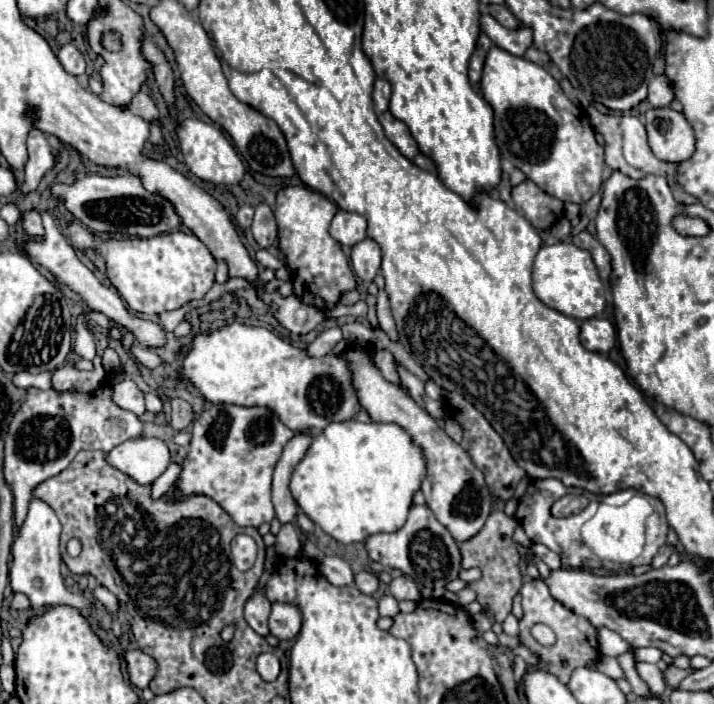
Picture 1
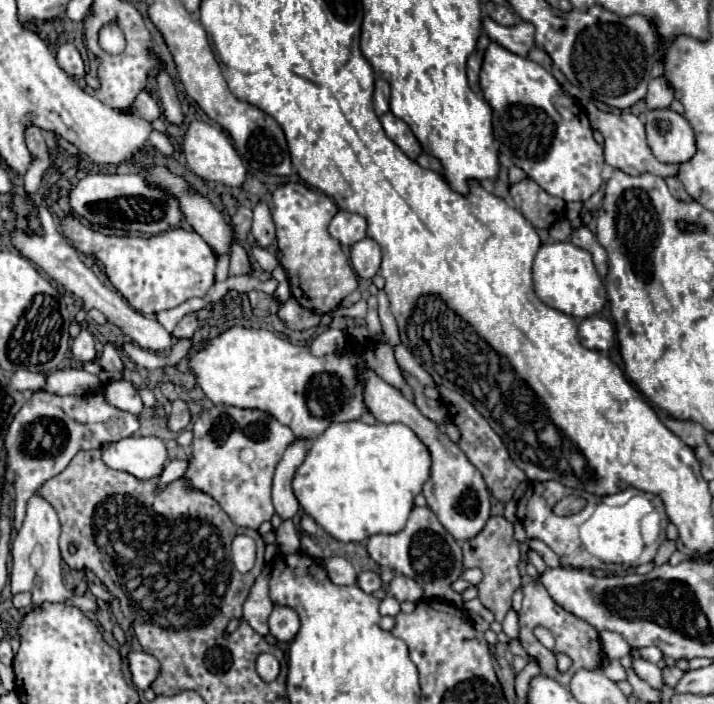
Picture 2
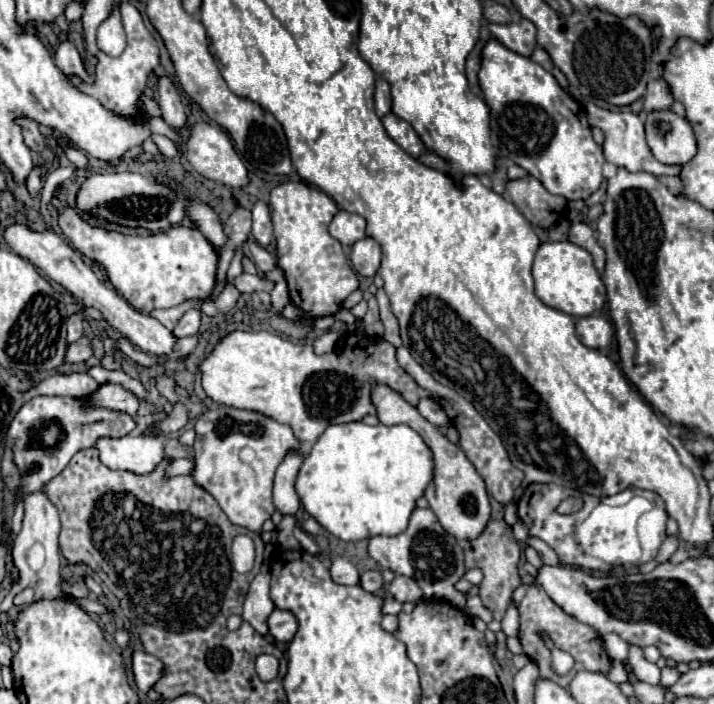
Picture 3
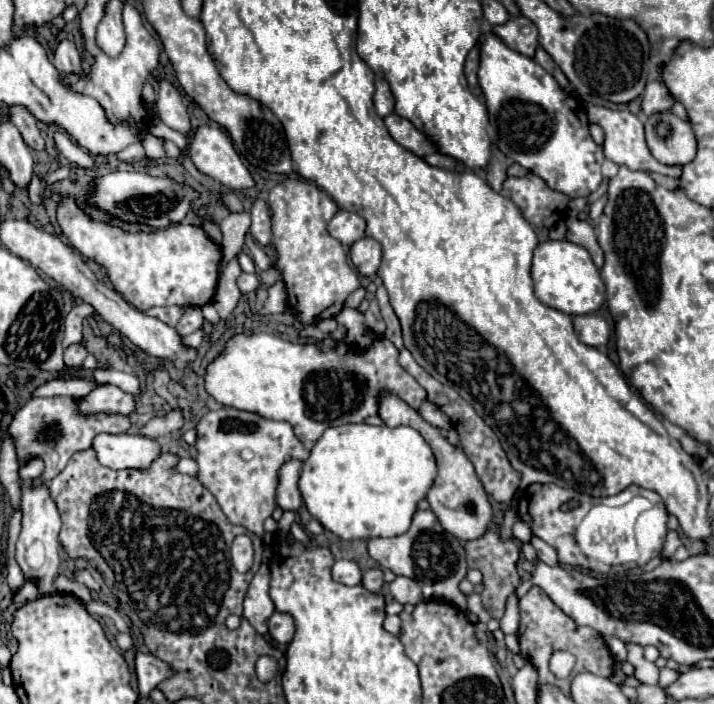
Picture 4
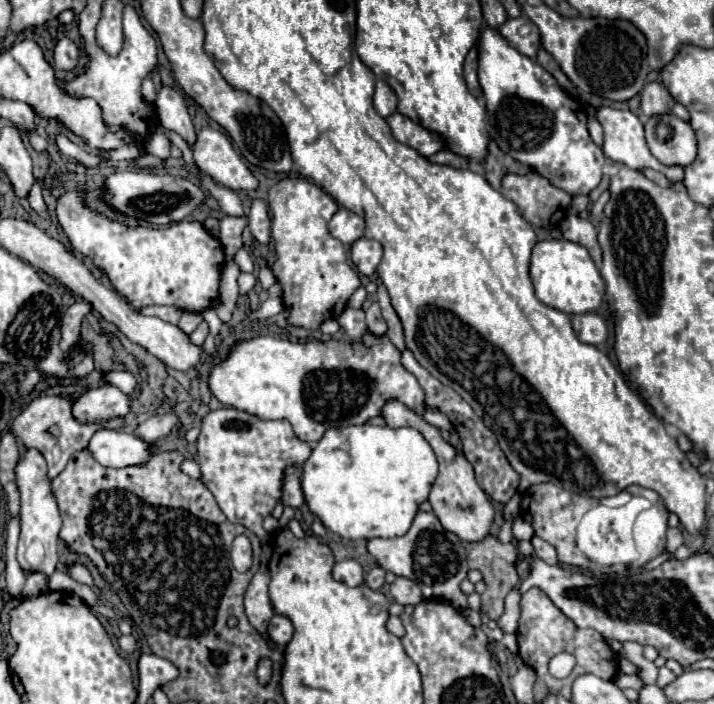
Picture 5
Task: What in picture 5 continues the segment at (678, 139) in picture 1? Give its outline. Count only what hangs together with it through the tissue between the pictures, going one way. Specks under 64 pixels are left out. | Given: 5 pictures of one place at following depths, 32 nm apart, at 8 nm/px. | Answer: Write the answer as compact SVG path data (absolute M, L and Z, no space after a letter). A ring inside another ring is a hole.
M674 114L652 116L646 122L646 142L660 164L688 166L696 158L696 136L688 122Z

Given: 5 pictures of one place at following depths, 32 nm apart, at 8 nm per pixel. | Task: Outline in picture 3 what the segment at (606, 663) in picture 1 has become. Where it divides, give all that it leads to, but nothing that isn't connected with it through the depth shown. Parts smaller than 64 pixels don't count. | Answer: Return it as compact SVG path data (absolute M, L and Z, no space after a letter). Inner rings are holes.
M612 662L612 666L610 666L610 672L608 672L608 678L612 680L612 682L616 682L616 684L622 684L622 682L626 682L628 680L628 674L626 674L626 670L624 670L624 666L620 664L620 662Z

